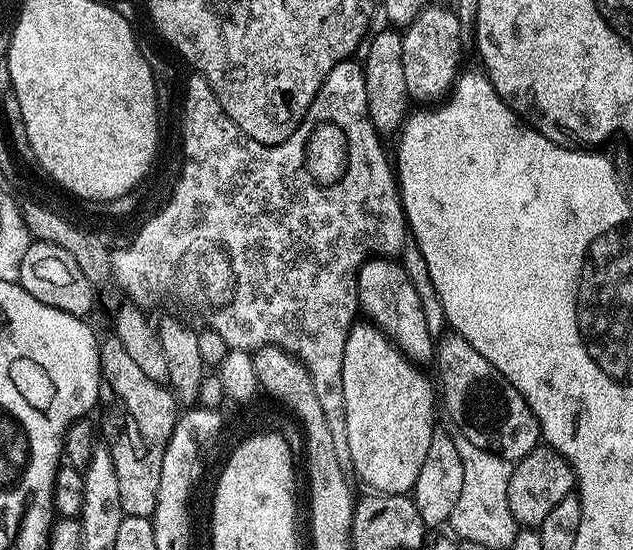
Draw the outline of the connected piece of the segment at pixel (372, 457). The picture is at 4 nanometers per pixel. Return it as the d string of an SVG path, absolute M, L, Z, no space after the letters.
M356 322L351 325L349 336L345 338L345 354L341 362L341 390L345 398L345 430L349 438L351 468L371 487L368 489L376 493L388 496L402 496L410 493L417 482L417 474L421 474L421 466L425 462L429 442L437 431L437 424L435 424L437 388L432 377L430 380L423 372L426 371L420 365L414 364L374 324Z

